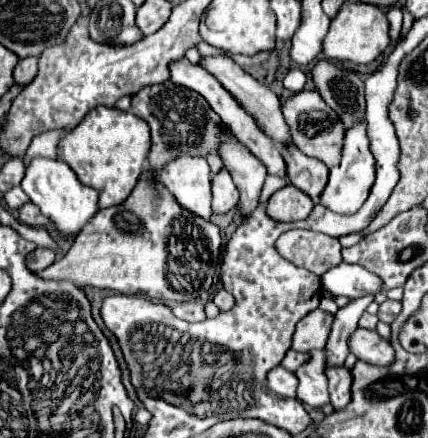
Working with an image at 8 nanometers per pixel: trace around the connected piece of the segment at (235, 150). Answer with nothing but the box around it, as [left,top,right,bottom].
[219,139,267,219]

